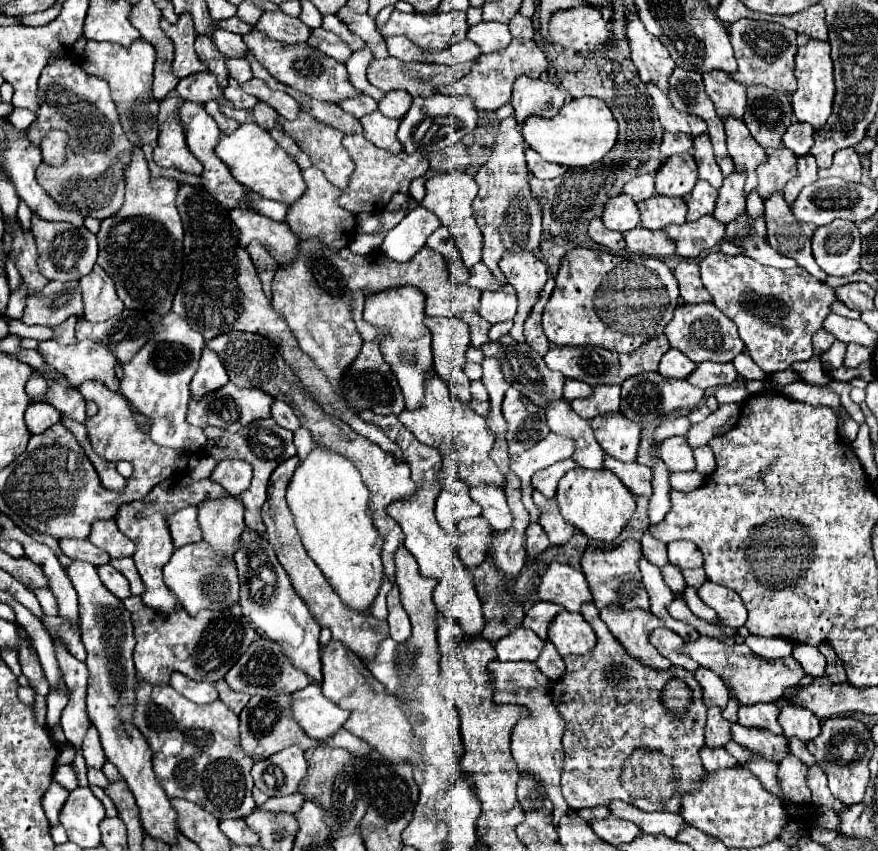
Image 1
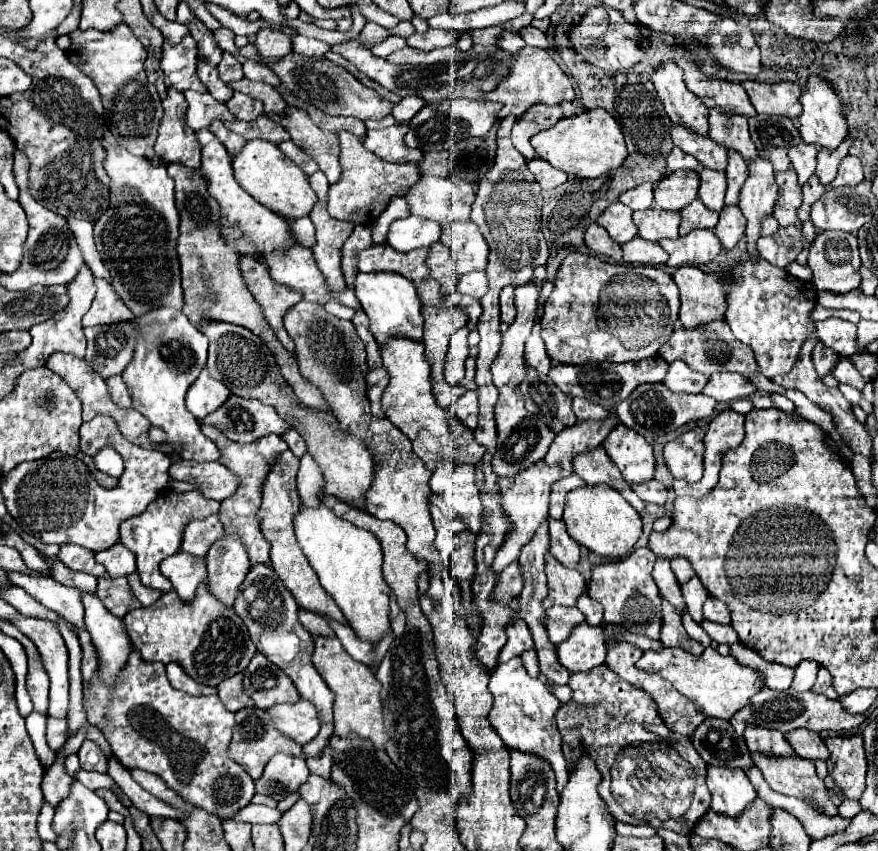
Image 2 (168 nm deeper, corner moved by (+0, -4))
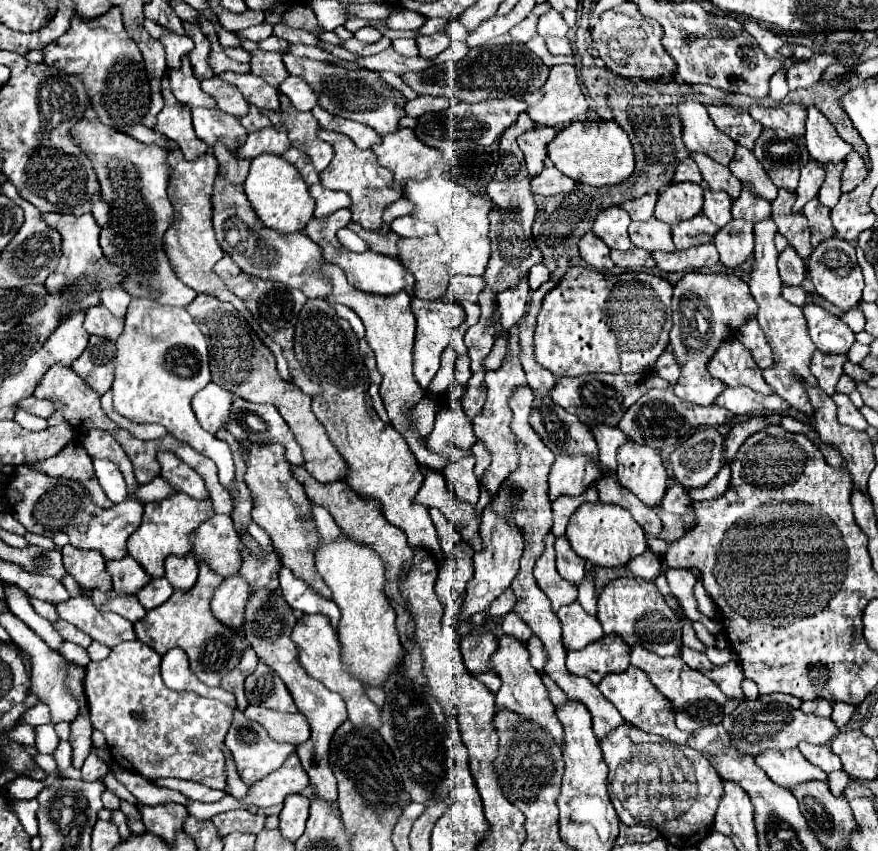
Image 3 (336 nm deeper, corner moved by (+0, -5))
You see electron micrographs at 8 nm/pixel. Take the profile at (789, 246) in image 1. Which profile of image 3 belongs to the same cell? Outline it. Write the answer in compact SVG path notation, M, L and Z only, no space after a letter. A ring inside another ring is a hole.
M791 245L779 253L777 267L785 285L801 285L805 277L805 261L797 255L797 251L793 251Z

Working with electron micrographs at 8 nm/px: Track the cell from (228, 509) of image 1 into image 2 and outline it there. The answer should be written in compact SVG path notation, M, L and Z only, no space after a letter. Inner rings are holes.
M225 534L215 542L207 554L207 574L209 574L209 592L225 606L233 606L239 586L245 580L245 574L251 568L247 550L237 536Z

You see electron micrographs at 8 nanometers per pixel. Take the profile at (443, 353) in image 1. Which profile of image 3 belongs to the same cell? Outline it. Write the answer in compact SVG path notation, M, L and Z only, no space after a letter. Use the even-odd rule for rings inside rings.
M413 297L411 311L417 319L417 333L415 333L415 351L413 351L413 365L415 365L415 379L421 385L421 389L427 393L433 377L437 375L441 367L441 355L451 343L451 333L465 321L465 311L459 303L445 303L443 299L437 301L425 301Z

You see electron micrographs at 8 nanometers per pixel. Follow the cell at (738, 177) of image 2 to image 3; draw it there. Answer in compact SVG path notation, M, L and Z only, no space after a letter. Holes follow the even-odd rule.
M743 183L739 197L733 201L731 213L735 219L747 219L755 223L757 219L767 219L767 215L771 213L771 203L755 195L749 183Z

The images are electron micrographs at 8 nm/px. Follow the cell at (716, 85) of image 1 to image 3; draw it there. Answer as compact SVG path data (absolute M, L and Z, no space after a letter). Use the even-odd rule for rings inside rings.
M737 145L735 155L729 163L729 169L733 171L733 175L737 175L741 181L747 181L753 185L753 191L757 191L757 195L765 197L767 201L773 201L777 197L777 187L771 183L771 179L765 175L765 169L761 167L761 163L757 161L757 157L753 155L751 149Z

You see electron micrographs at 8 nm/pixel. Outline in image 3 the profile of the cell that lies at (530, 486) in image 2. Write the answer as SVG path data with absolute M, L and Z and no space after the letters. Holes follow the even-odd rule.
M489 505L485 509L479 533L481 533L481 539L483 539L483 549L473 555L475 575L469 581L467 595L465 595L465 601L463 601L463 609L459 613L463 621L469 619L471 615L479 613L479 611L485 611L489 607L489 603L495 597L499 597L505 587L511 585L513 577L519 571L519 559L521 559L523 547L525 547L525 539L521 535L521 529L517 525L509 523L503 515L497 515L493 509L489 509Z

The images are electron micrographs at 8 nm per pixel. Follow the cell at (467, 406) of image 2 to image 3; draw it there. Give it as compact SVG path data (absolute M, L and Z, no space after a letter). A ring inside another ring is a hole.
M453 399L443 409L437 411L435 427L427 437L427 447L431 451L443 453L445 445L455 445L463 449L471 449L475 443L475 433L471 421L463 413L461 401Z

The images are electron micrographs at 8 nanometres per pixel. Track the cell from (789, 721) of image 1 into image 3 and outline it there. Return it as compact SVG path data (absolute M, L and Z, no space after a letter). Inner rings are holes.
M799 743L799 751L803 753L803 757L809 761L809 763L813 763L813 765L817 765L819 769L823 769L823 771L835 771L835 769L841 769L841 759L839 759L839 755L835 755L833 751L831 751L831 747L827 747L827 745L823 745L823 747L815 747L815 745L809 745L809 743Z

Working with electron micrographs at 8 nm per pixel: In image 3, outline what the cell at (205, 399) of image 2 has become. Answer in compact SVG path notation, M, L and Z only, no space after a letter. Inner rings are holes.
M209 383L207 387L195 393L191 405L205 431L215 433L223 427L223 423L227 423L231 399L233 399L233 393L225 391L217 383Z

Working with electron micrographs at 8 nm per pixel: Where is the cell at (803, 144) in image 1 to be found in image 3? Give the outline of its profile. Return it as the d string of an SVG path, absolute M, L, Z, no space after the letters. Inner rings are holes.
M813 159L801 169L801 179L799 179L799 187L797 187L797 201L795 201L795 211L801 211L803 205L813 199L821 187L825 179L825 169L821 165L817 165Z

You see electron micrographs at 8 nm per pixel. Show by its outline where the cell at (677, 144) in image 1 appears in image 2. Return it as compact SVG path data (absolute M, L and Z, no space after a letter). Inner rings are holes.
M673 148L673 152L667 158L667 172L671 174L671 172L677 172L677 170L693 170L693 172L699 172L701 166L699 166L699 162L693 156L685 154L679 148Z

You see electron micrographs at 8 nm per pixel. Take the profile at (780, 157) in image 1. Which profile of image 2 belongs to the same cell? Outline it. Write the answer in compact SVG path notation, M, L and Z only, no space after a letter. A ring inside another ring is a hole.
M787 170L785 174L775 174L775 180L779 184L779 200L775 204L775 220L779 226L799 226L801 220L797 218L797 210L801 206L801 188L797 184L795 170Z

